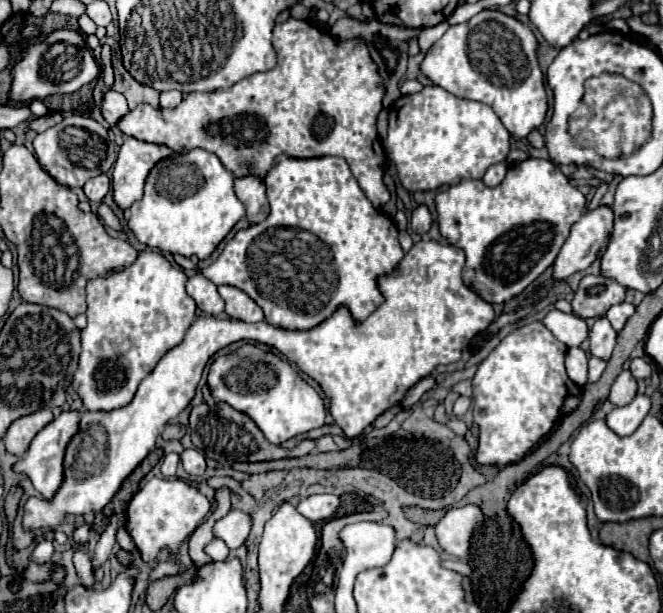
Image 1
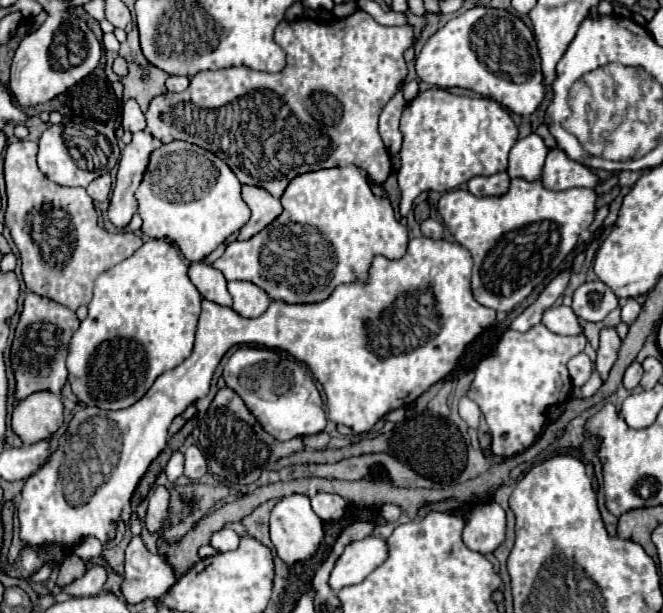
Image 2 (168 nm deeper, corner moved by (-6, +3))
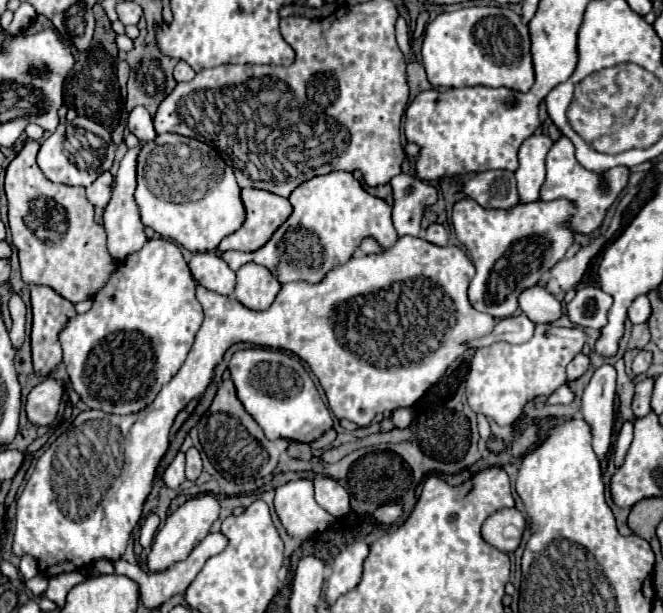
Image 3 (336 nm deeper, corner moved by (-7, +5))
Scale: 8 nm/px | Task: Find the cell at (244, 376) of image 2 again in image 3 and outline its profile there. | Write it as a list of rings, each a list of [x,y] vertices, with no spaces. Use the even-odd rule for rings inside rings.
[[[269,348],[237,350],[229,362],[229,372],[237,388],[237,398],[261,426],[267,440],[285,438],[311,444],[333,426],[329,408],[323,404],[315,382],[295,354]]]

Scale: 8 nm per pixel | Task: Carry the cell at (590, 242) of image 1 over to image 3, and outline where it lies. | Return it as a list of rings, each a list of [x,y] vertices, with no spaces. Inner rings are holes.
[[[519,314],[517,318],[511,316],[511,318],[499,320],[491,334],[487,334],[483,338],[477,338],[473,342],[467,342],[467,346],[473,348],[473,350],[479,350],[483,346],[491,346],[493,342],[521,344],[521,342],[527,342],[533,336],[533,330],[535,330],[535,324],[529,318],[525,318],[523,314]]]

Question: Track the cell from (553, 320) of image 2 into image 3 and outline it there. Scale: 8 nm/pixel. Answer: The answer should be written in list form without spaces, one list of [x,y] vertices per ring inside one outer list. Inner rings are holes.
[[[539,284],[519,294],[519,308],[533,322],[553,322],[561,316],[561,304]]]

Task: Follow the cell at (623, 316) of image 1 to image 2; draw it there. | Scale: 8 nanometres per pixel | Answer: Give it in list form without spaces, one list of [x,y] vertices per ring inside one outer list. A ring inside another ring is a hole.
[[[634,298],[624,300],[624,302],[622,302],[622,322],[630,326],[630,324],[632,324],[632,322],[638,318],[640,310],[642,310],[642,306],[640,306],[640,304],[638,304]]]

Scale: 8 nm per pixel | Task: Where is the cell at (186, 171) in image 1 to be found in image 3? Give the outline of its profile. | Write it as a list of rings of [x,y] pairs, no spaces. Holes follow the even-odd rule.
[[[159,134],[141,146],[137,156],[135,202],[145,226],[191,252],[213,252],[245,220],[241,188],[237,186],[233,168],[209,144],[179,134]],[[183,186],[195,188],[187,188],[183,194]]]

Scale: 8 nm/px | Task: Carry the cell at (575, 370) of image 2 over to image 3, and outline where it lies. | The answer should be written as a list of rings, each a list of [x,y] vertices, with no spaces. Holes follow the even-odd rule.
[[[577,354],[577,356],[569,362],[569,366],[567,366],[567,378],[573,382],[573,380],[581,378],[581,376],[587,372],[587,368],[589,368],[589,356]]]

